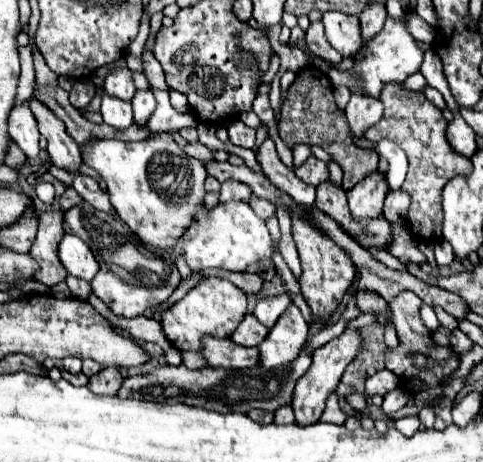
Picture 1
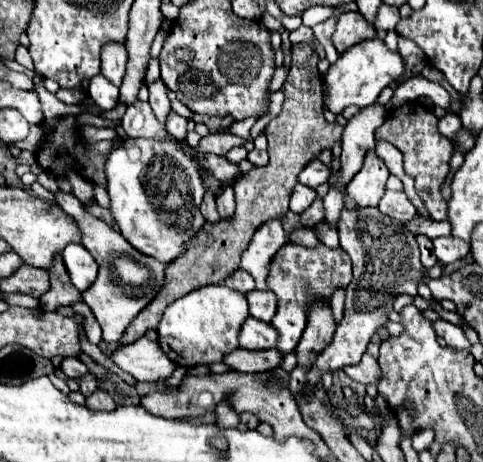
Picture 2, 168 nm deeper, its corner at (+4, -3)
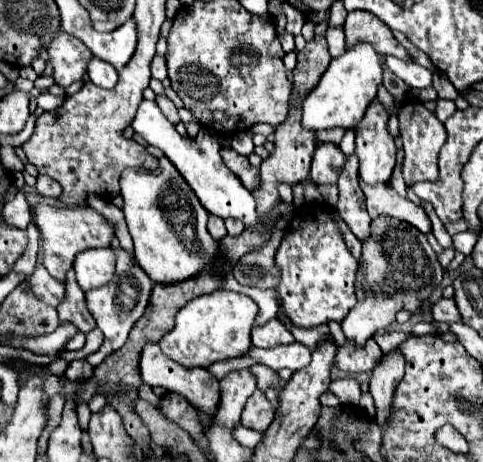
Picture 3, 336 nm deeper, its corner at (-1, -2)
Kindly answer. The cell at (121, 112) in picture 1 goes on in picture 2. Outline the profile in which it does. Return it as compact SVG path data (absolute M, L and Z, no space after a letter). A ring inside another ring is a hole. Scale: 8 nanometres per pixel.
M96 74L90 78L88 96L104 110L114 110L118 104L118 86L114 86L110 80L106 80L102 74Z

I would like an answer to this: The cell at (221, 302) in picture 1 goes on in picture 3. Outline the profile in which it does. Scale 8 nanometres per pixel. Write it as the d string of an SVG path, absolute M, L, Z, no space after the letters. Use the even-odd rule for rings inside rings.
M217 289L209 295L191 299L175 315L175 327L159 341L163 353L183 367L209 367L215 361L243 357L251 349L251 327L257 303L247 295Z

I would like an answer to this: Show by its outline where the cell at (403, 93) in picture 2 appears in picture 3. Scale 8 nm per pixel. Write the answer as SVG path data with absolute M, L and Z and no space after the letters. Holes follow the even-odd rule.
M387 55L385 61L387 61L389 71L393 71L399 79L403 79L409 87L413 87L413 89L427 89L427 87L433 85L433 73L427 71L425 67L415 65L415 63L399 61L393 55Z

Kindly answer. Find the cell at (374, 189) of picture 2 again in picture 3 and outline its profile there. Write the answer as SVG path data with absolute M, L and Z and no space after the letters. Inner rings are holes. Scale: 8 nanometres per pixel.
M375 99L361 123L357 125L355 153L361 161L359 177L365 185L389 183L395 167L395 143L387 131L387 119L383 105Z

